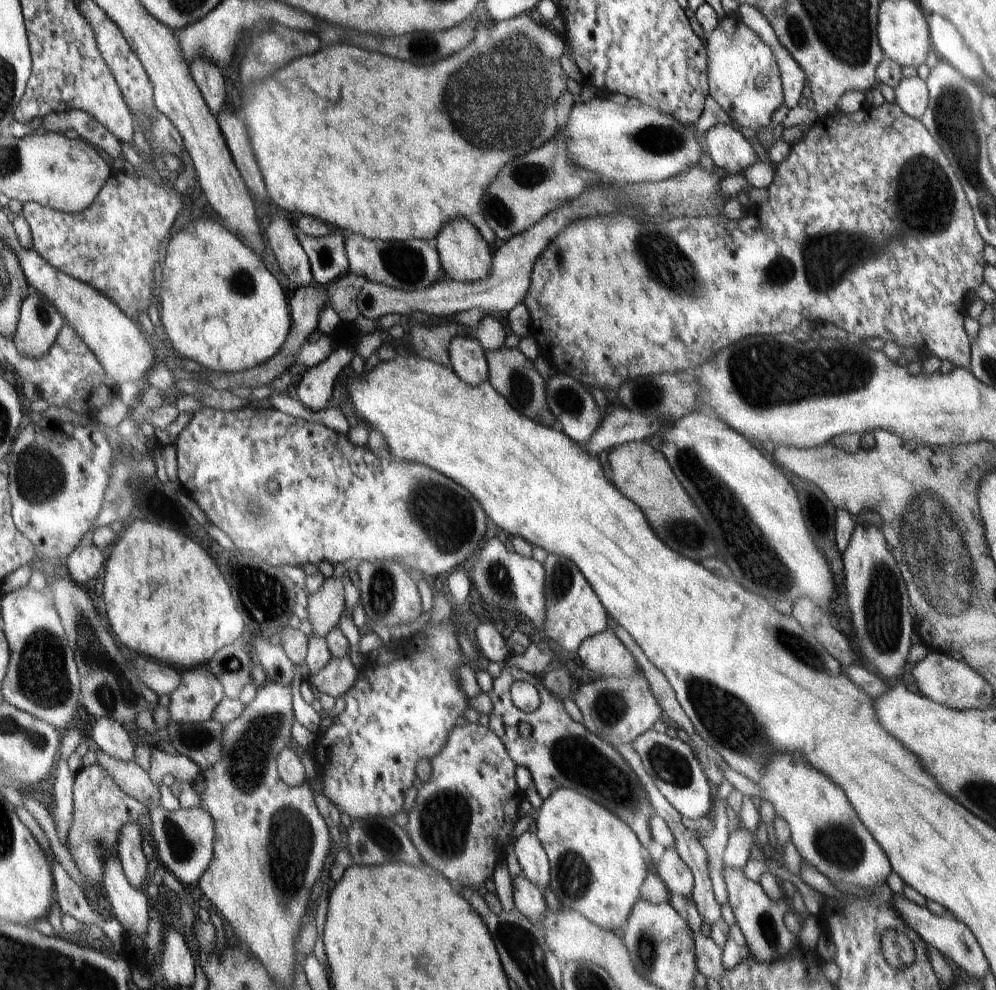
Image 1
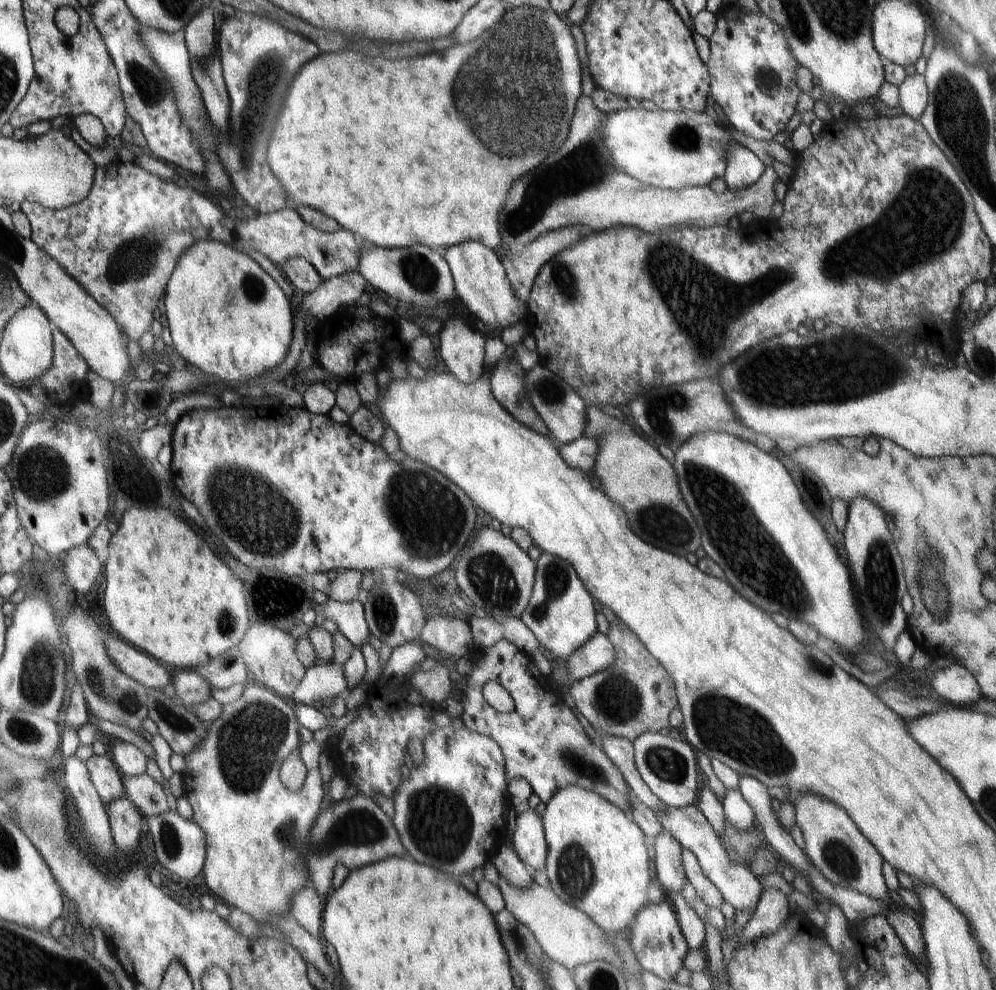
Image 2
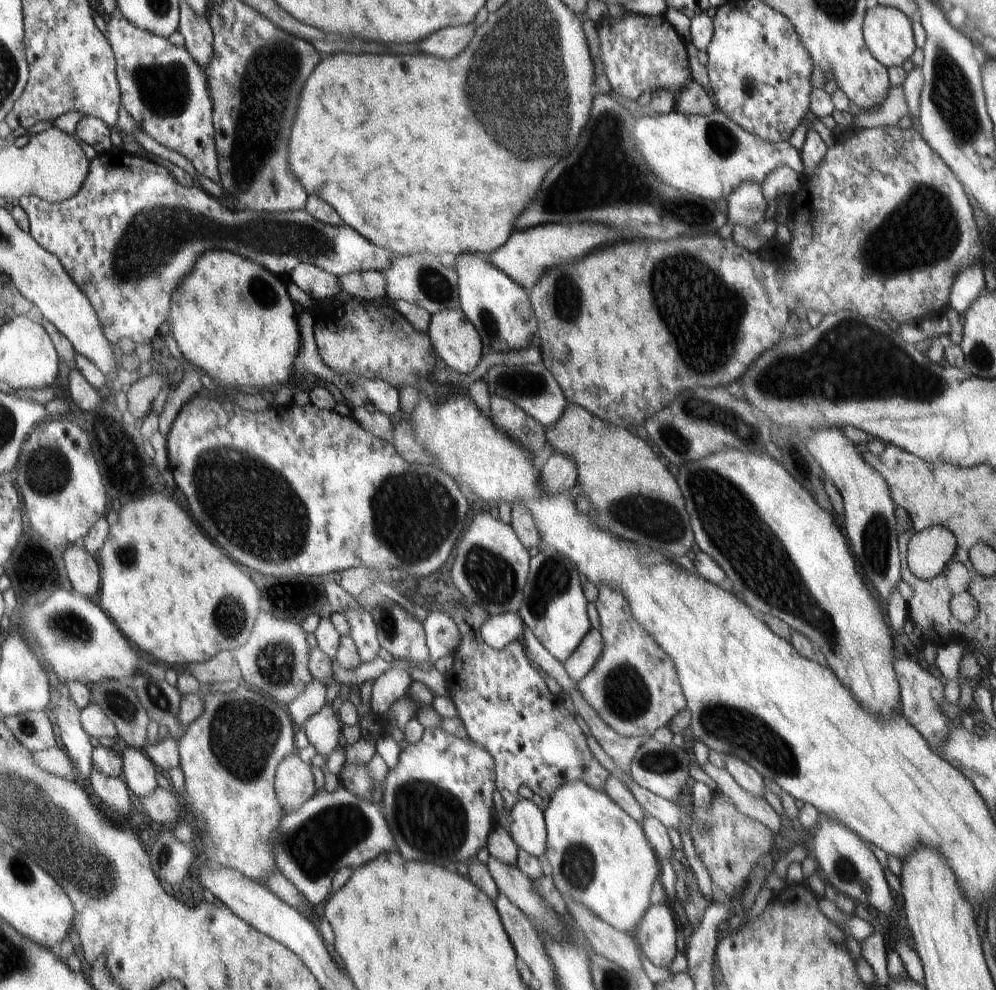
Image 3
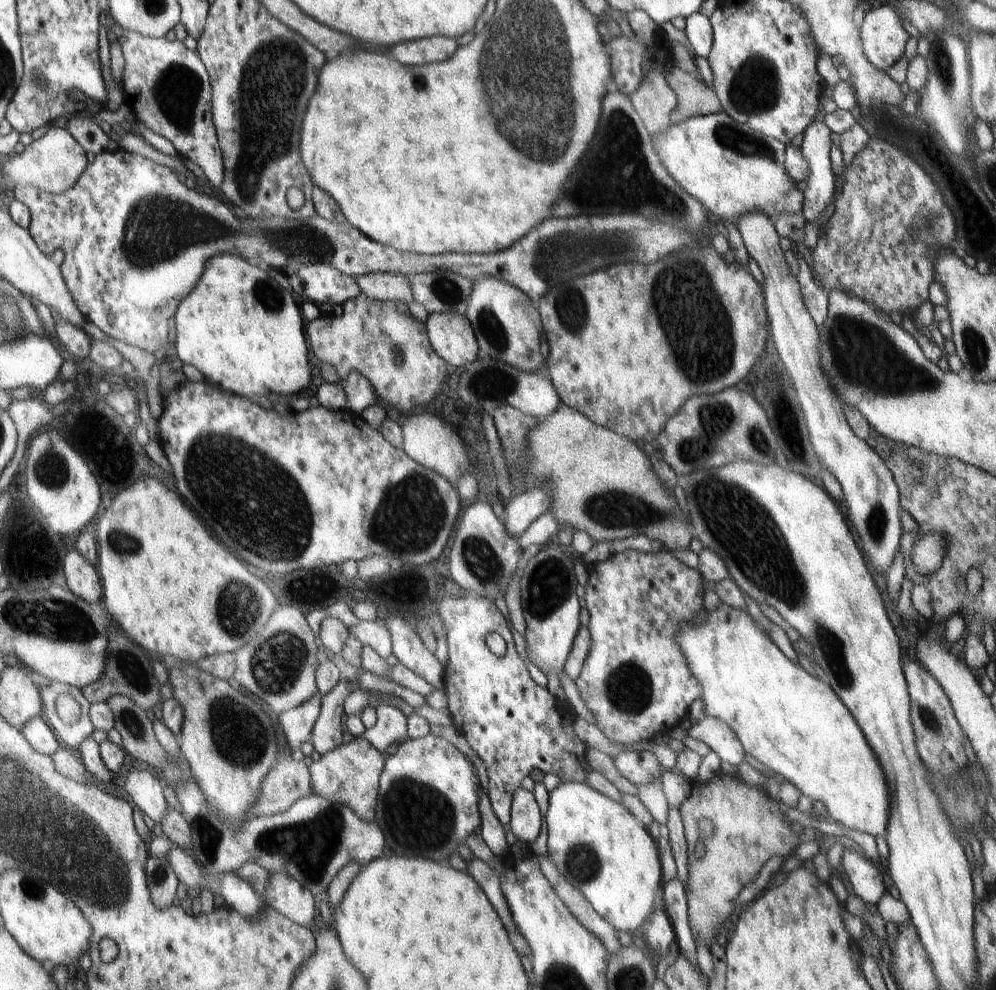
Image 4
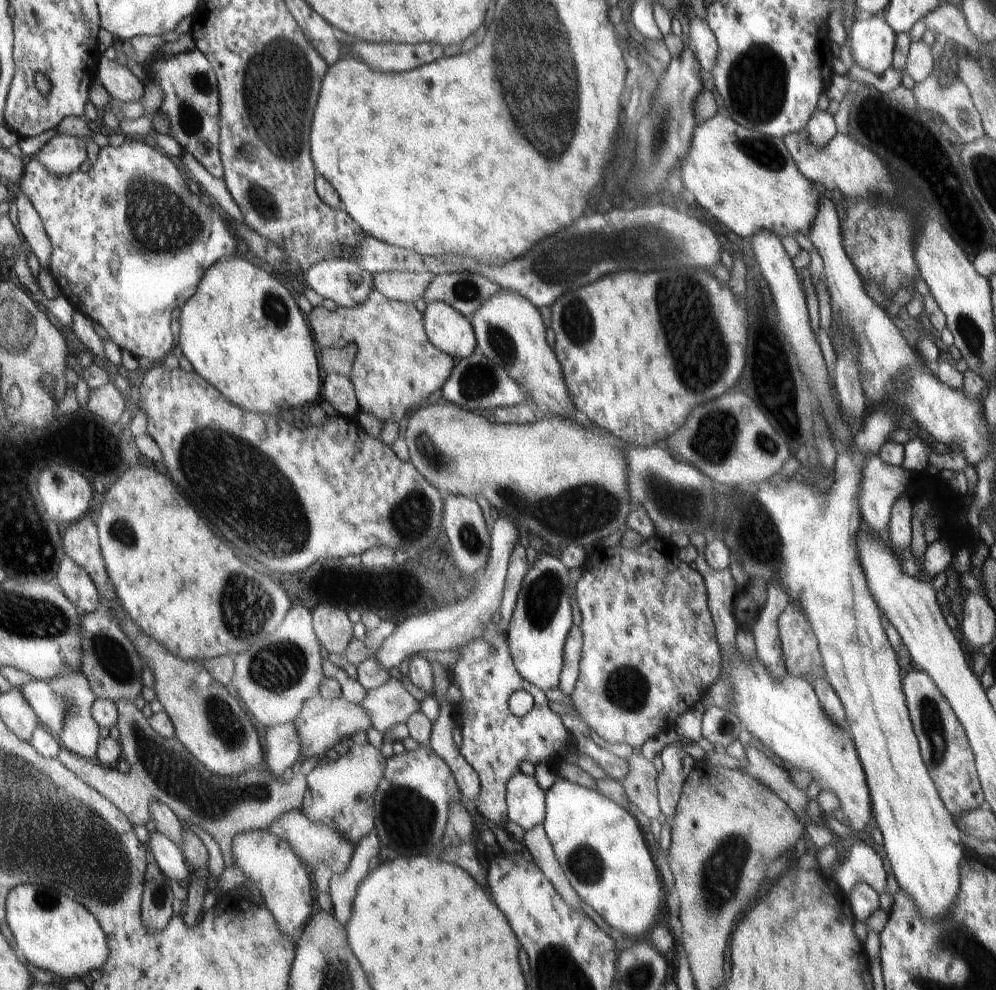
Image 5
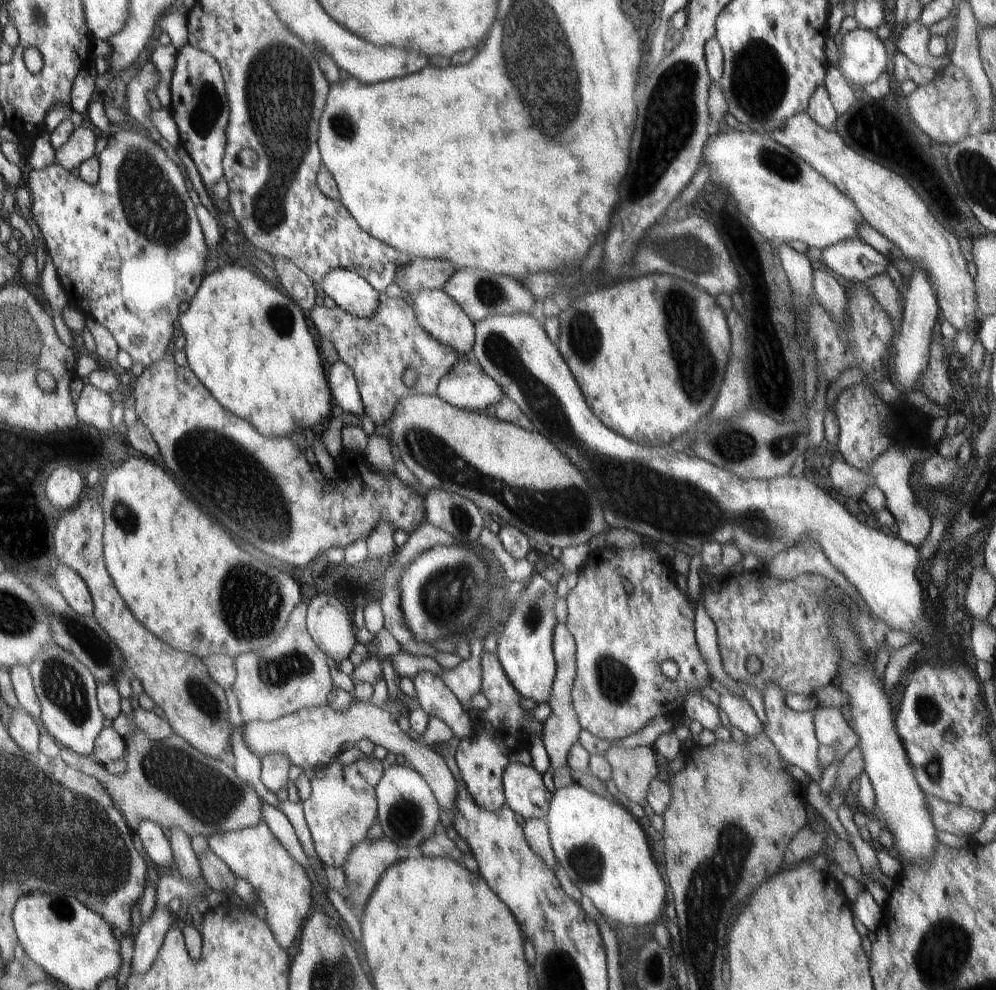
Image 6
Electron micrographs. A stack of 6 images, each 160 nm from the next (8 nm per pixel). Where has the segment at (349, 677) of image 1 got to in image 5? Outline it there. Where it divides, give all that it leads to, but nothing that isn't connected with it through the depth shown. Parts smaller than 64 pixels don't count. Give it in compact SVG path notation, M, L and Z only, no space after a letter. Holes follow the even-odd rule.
M292 722L267 727L265 736L263 767L268 767L268 771L274 776L282 776L301 756L295 726Z

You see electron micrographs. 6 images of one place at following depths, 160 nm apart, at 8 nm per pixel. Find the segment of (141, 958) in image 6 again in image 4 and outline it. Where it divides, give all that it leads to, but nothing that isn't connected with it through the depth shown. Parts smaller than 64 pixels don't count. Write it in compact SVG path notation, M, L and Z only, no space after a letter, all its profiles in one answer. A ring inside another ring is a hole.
M149 857L145 864L145 882L157 909L165 909L174 904L180 881L166 857Z

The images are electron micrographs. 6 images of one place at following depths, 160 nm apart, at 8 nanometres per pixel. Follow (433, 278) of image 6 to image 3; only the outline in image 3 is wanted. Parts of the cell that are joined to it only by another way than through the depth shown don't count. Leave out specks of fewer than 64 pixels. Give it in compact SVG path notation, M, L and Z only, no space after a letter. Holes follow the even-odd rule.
M382 271L348 273L337 277L342 290L341 299L350 297L380 303L387 297Z

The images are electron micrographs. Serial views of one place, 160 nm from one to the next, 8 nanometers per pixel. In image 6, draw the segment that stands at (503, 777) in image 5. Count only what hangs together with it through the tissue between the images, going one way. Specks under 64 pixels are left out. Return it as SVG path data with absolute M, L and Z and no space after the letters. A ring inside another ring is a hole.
M483 650L481 654L481 692L489 700L490 707L482 710L483 716L478 722L474 723L474 730L470 736L460 740L456 748L456 764L460 772L461 779L464 781L465 787L471 794L473 801L488 812L496 812L505 802L505 794L503 789L503 774L508 762L508 757L513 751L527 748L528 742L532 735L538 733L541 736L543 722L533 720L528 716L529 712L524 711L520 707L520 700L523 698L521 694L509 683L501 664L499 663L497 653L486 653Z

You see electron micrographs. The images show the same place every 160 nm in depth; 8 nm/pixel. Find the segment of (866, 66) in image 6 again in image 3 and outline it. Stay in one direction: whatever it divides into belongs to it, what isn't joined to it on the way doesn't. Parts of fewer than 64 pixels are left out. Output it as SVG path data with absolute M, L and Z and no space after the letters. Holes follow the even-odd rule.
M876 5L865 12L863 39L886 68L902 67L916 50L911 20L894 7Z

